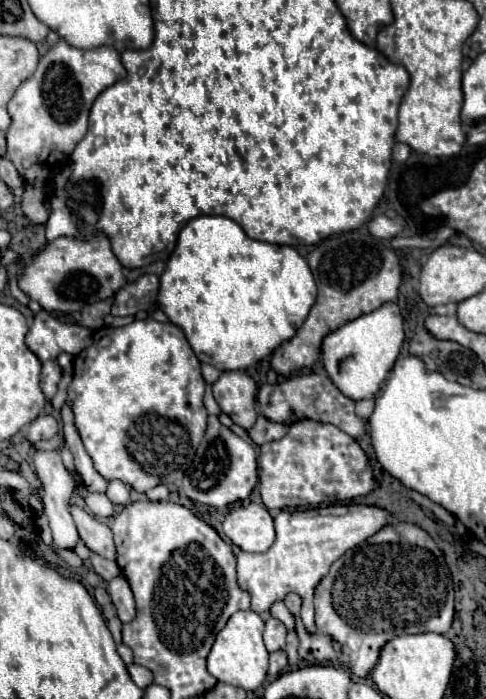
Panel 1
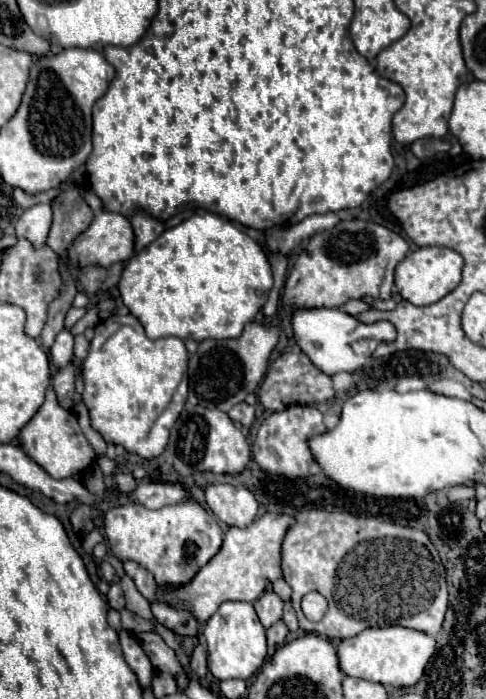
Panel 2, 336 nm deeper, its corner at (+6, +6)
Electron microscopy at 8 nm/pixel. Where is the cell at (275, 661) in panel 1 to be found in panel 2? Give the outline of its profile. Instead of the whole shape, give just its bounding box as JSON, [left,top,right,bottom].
[267,621,289,647]

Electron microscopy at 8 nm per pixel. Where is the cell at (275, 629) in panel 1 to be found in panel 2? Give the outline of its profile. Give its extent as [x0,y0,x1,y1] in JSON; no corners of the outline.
[253,591,283,627]

